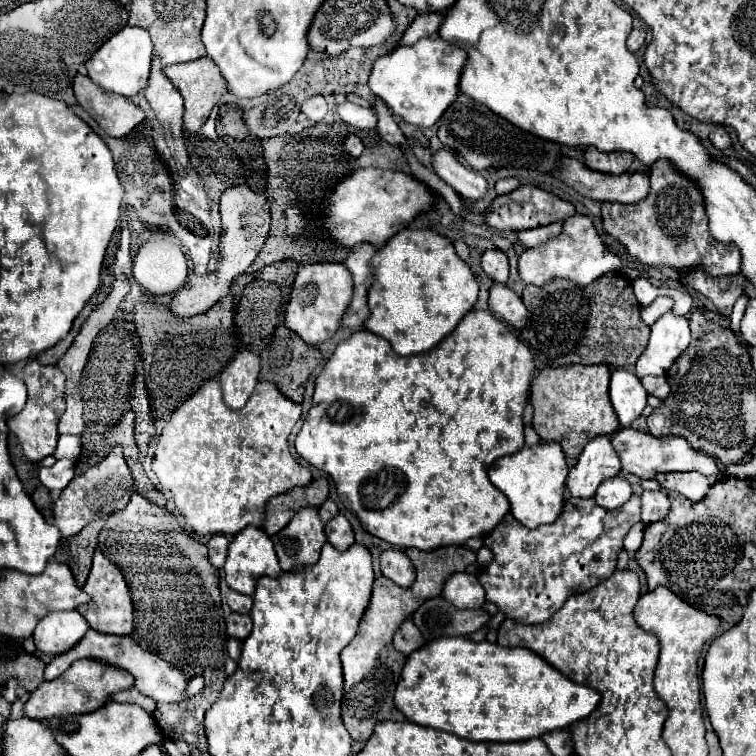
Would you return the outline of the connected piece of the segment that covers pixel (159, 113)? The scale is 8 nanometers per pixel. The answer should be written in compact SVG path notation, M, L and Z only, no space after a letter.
M158 55L152 57L150 79L144 97L168 133L182 133L184 101L178 89L172 85L172 81L164 75Z

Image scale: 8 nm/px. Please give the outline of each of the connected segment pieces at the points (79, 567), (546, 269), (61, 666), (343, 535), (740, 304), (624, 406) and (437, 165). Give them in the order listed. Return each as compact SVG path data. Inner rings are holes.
M96 519L90 525L86 525L86 529L82 529L82 533L78 533L78 537L68 539L68 543L70 543L68 567L72 569L78 587L82 587L88 579L92 555L94 555L94 549L98 547L98 535L100 535L102 527L104 527L104 521Z
M572 215L564 221L562 233L538 247L526 249L518 259L518 273L520 279L528 285L542 285L546 281L552 281L556 277L564 277L570 281L576 281L578 285L588 285L602 277L602 273L608 271L620 271L622 261L610 253L606 243L596 233L592 219L588 215Z
M88 629L86 635L82 637L82 641L74 649L70 649L70 651L66 651L66 653L52 659L52 663L44 671L44 679L52 681L52 679L60 677L78 659L96 659L96 661L102 661L106 665L112 665L112 667L118 667L118 669L124 669L124 671L132 673L134 687L140 693L152 697L154 701L180 703L180 701L186 699L188 675L180 667L176 667L176 665L172 665L172 663L168 663L164 659L158 659L150 651L140 649L140 645L130 635L102 635L102 633L94 631L94 629Z
M340 513L336 515L334 519L330 519L326 523L326 537L328 541L338 549L338 551L344 551L348 549L352 543L354 543L354 533L352 533L352 527L348 523L348 519Z
M743 293L739 299L736 301L732 313L729 316L731 319L731 329L736 333L736 337L738 337L738 341L742 343L742 345L746 345L742 339L740 339L740 322L742 320L742 317L744 315L745 309L749 302L749 296L745 293Z
M614 369L610 375L610 399L614 411L620 419L622 427L630 427L630 423L640 417L646 407L646 389L640 379L628 369Z
M438 149L432 153L432 169L462 197L482 199L486 195L486 179L476 171L460 165L448 149Z

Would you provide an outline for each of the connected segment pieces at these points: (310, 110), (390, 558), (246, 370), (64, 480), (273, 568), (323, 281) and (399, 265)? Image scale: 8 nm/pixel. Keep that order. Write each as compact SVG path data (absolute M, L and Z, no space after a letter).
M314 95L310 99L306 99L302 103L302 111L308 115L308 119L312 121L322 121L322 117L326 115L328 111L328 105L326 105L326 99L322 95Z
M394 549L384 551L380 557L380 567L382 575L392 579L400 587L410 587L414 583L416 571L410 559L404 555L404 551L394 551Z
M240 351L234 361L222 371L220 385L224 393L224 401L230 409L240 409L248 401L258 383L260 359L252 351Z
M58 459L52 467L40 469L40 481L50 491L62 491L74 477L74 461Z
M252 525L244 527L234 537L234 541L228 545L228 557L226 557L226 563L224 563L224 579L226 579L230 589L234 589L238 593L244 593L244 595L252 595L258 577L262 577L262 575L278 577L280 573L282 573L282 569L280 569L278 557L274 553L272 539L266 535L264 529L252 527Z
M314 263L304 265L294 279L292 297L286 309L286 327L298 333L306 343L318 345L328 341L342 325L342 311L348 309L352 297L352 273L344 263Z
M402 229L396 233L378 253L372 257L374 265L374 285L368 291L368 305L370 317L364 321L364 327L374 335L384 337L392 349L402 355L418 355L434 349L446 335L454 331L460 319L474 309L478 299L478 281L470 267L456 255L452 241L434 233L434 231L420 231L420 229Z

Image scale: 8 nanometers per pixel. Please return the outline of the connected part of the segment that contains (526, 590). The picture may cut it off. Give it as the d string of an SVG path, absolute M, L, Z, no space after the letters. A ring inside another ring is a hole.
M632 495L626 505L610 511L596 505L594 499L572 497L564 503L564 511L554 523L540 525L534 531L524 531L524 527L508 513L504 521L500 521L500 525L484 537L484 545L494 553L494 561L480 573L480 583L486 589L486 601L496 603L506 617L526 625L548 621L570 595L592 589L616 571L616 555L622 549L622 541L628 529L640 521L640 505L640 495Z

